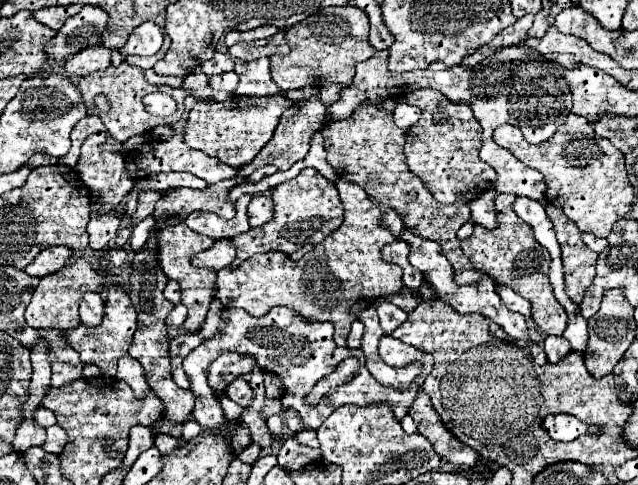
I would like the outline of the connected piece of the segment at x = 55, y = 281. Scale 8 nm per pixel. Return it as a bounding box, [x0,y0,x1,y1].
[25,256,105,332]

